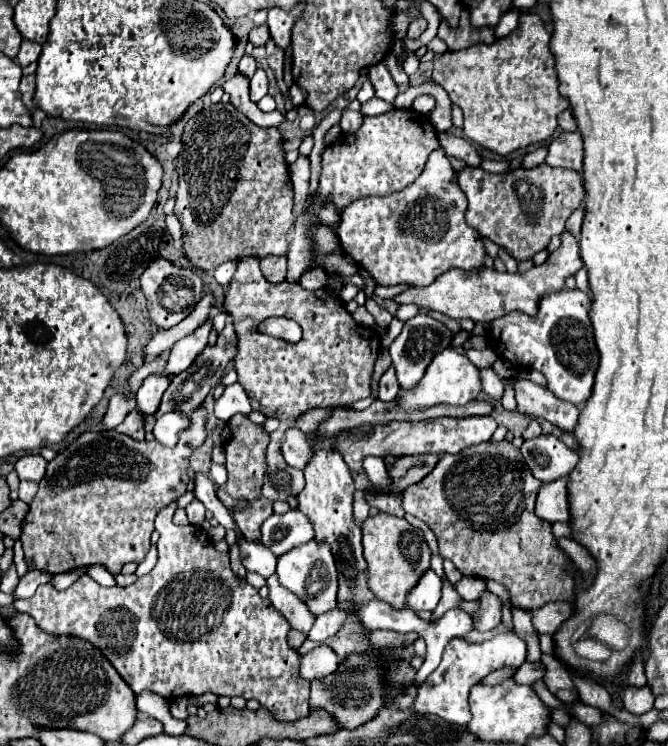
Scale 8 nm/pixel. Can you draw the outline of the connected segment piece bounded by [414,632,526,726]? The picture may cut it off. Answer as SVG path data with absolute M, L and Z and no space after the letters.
M516 632L496 634L492 640L486 640L480 644L454 640L446 646L440 666L420 684L420 692L418 692L414 708L420 714L434 714L450 724L464 726L470 722L470 708L468 708L470 688L476 682L480 682L486 674L504 666L518 668L524 660L526 660L526 642Z

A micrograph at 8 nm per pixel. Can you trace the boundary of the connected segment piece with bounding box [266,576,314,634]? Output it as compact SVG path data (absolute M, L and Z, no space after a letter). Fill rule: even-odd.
M272 576L268 578L266 586L270 588L272 606L282 616L286 616L290 628L294 628L302 634L308 634L308 630L314 624L314 614L308 610L308 606L300 598L296 598L292 592L286 592L286 588L282 584L278 584L278 580L272 578Z

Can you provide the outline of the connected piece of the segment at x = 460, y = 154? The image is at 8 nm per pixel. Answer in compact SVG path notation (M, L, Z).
M438 132L438 140L440 140L440 146L444 148L448 158L460 158L468 166L480 166L482 158L478 156L478 152L464 138L456 138L448 132Z

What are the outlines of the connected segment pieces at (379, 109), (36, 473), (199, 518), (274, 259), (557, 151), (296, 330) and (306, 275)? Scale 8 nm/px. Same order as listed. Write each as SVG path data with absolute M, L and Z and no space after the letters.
M372 98L368 102L362 104L360 112L366 116L376 116L391 110L393 105L380 100L380 98Z
M30 454L30 456L22 456L16 466L14 466L16 474L20 480L34 480L38 482L44 476L46 470L46 460L40 454Z
M192 500L188 506L186 506L186 512L188 512L188 520L190 520L190 524L202 524L204 522L204 514L206 514L206 510L204 510L204 504L200 502L200 500Z
M270 255L264 260L260 260L260 268L264 272L264 278L268 278L268 282L278 284L284 282L286 278L286 256Z
M564 132L548 144L548 166L568 168L568 170L582 170L582 136L580 132Z
M270 318L262 322L262 332L270 334L274 338L282 338L288 342L298 342L302 338L302 328L286 318Z
M319 267L309 268L299 278L299 284L306 290L316 291L327 284L327 274Z

